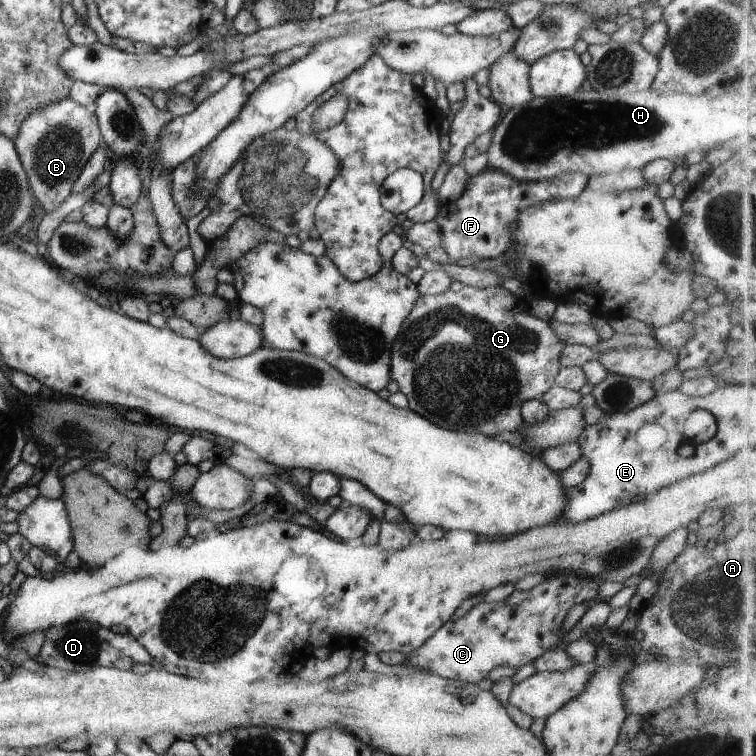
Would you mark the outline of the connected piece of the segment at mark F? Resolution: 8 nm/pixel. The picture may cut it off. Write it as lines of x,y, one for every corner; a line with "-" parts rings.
485,168
483,172
468,179
458,200
441,203
434,220
441,231
442,248
448,253
451,262
462,258
502,258
511,243
509,224
521,210
550,199
578,196
588,181
585,174
563,172
546,180
520,182
504,171

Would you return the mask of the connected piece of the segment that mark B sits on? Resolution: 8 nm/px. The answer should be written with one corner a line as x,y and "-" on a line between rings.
68,98
30,113
14,141
35,198
51,213
72,193
74,181
102,144
103,136
93,109

